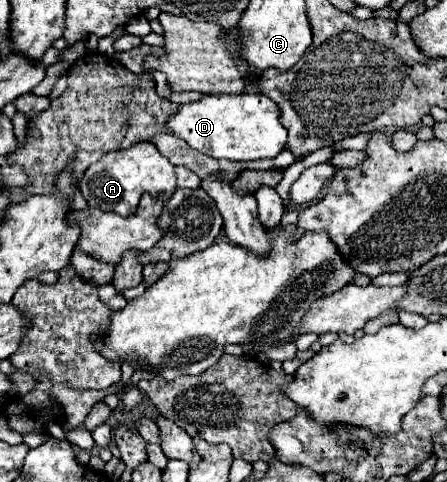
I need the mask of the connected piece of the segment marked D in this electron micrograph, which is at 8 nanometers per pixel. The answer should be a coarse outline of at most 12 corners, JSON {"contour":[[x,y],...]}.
{"contour":[[263,94],[181,104],[169,134],[227,160],[275,158],[287,142]]}

